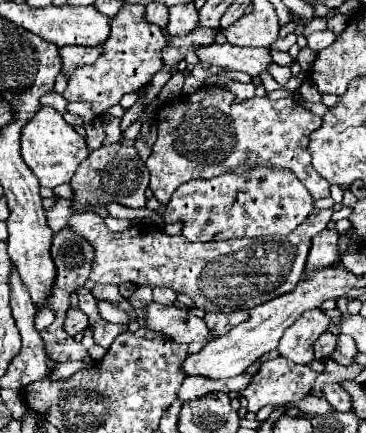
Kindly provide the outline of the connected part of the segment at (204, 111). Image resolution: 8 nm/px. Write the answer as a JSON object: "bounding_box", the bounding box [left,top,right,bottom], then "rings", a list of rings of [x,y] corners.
{"bounding_box":[147,87,329,205],"rings":[[[203,87],[181,99],[189,109],[177,109],[177,99],[163,105],[157,115],[157,141],[147,159],[151,189],[159,203],[167,205],[173,191],[191,179],[213,179],[223,173],[245,173],[255,167],[281,167],[293,171],[313,199],[329,197],[329,181],[311,165],[309,133],[321,127],[323,119],[291,99],[269,101],[253,97],[235,105],[231,91]]]}

